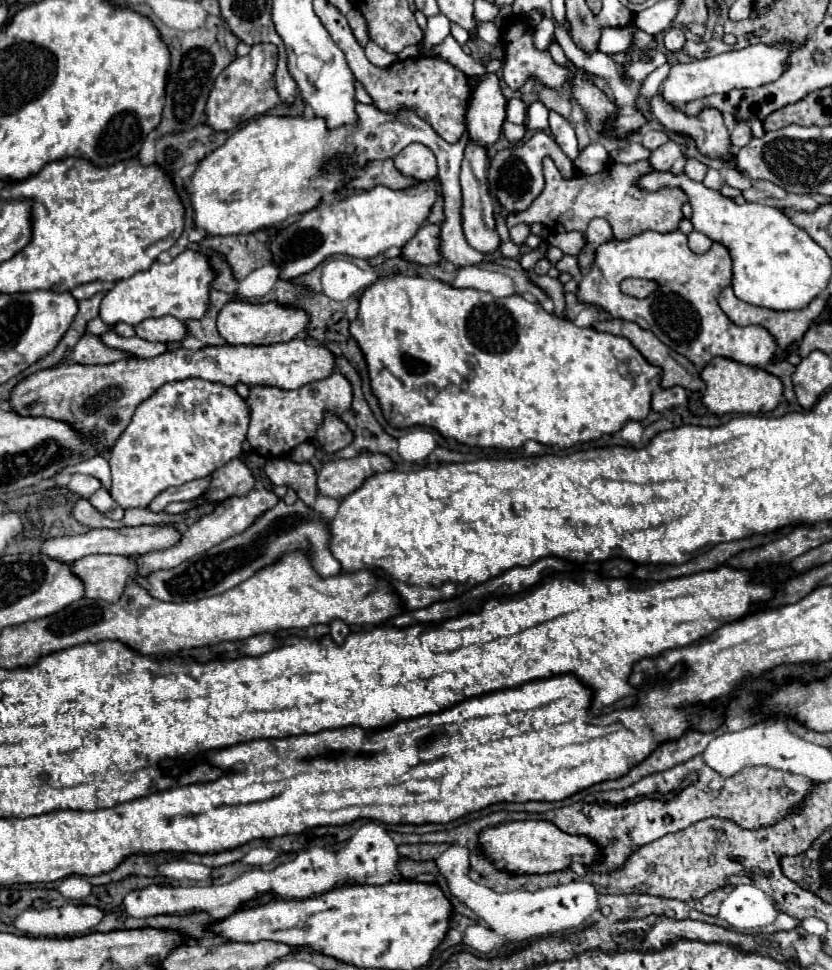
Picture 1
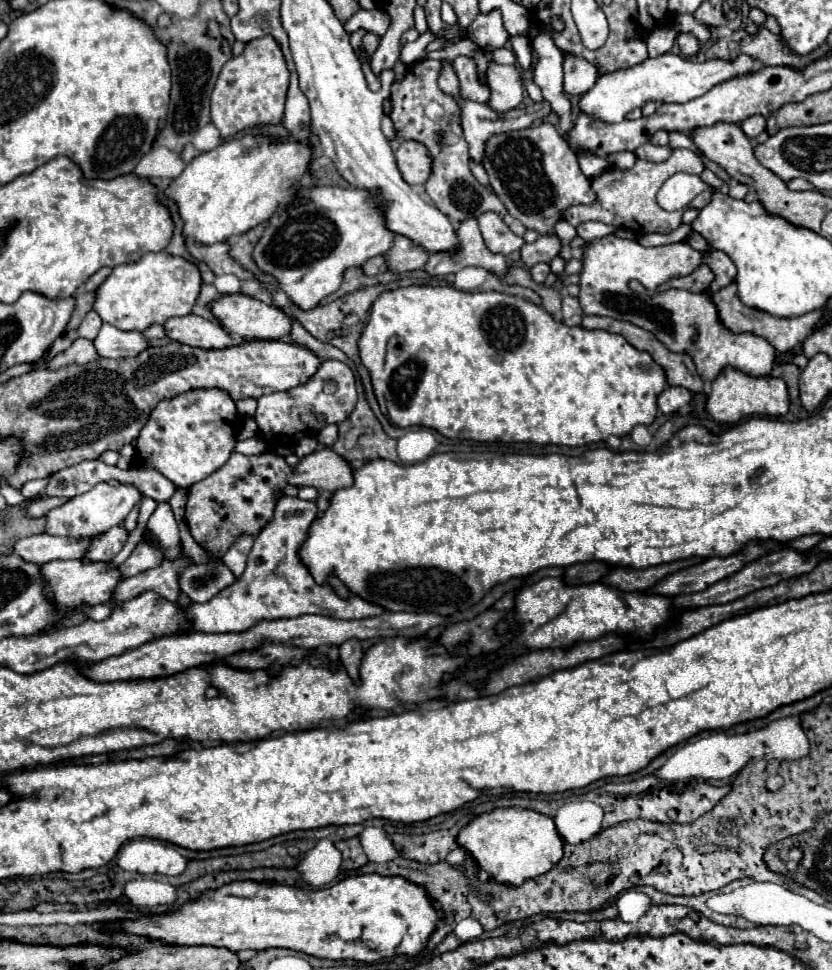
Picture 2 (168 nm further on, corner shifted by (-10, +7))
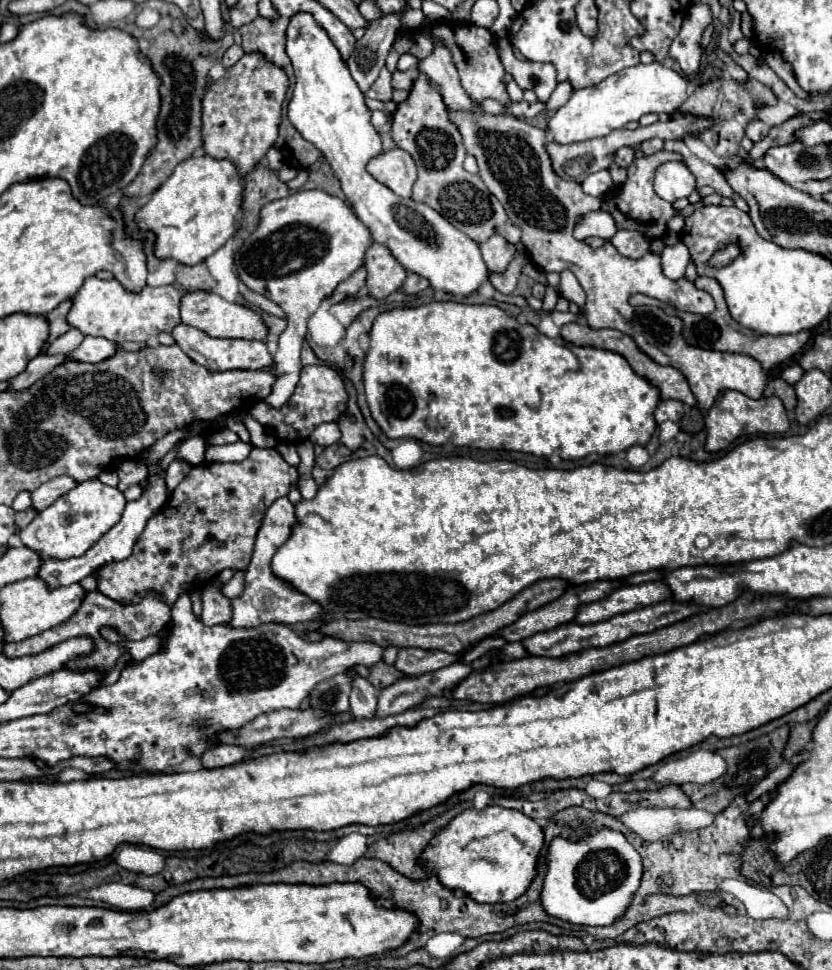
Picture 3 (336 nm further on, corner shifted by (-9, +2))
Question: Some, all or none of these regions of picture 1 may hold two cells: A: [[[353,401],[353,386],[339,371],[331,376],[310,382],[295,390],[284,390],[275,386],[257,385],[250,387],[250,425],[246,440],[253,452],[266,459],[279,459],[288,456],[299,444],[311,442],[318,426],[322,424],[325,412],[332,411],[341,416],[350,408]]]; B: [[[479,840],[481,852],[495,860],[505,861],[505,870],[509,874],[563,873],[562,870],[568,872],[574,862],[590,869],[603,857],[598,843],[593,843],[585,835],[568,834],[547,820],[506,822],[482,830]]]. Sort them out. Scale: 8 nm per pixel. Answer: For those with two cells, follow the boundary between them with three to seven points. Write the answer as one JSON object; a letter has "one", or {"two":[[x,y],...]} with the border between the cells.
{"A":"one","B":"one"}

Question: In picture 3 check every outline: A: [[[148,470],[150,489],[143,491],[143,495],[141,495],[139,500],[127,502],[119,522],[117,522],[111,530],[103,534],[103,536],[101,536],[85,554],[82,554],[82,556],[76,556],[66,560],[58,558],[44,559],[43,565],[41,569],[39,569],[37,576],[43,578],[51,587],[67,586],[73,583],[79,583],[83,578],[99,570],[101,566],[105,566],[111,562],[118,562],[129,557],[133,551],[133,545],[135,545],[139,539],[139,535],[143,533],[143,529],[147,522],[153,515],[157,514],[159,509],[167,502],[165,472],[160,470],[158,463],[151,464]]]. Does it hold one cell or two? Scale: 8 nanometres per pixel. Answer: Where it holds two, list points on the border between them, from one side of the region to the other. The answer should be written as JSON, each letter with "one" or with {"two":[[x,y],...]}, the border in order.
{"A":"one"}

